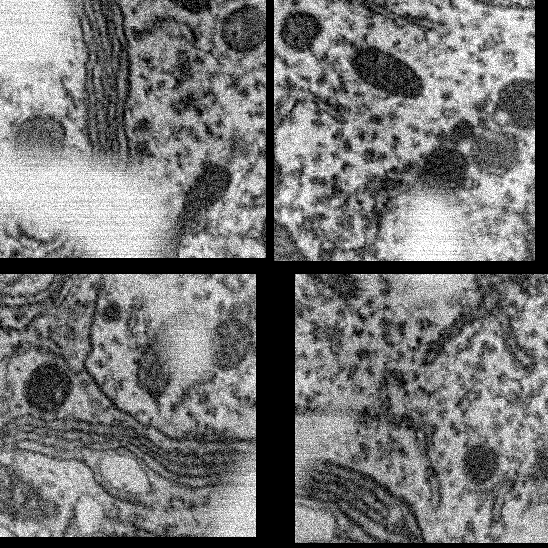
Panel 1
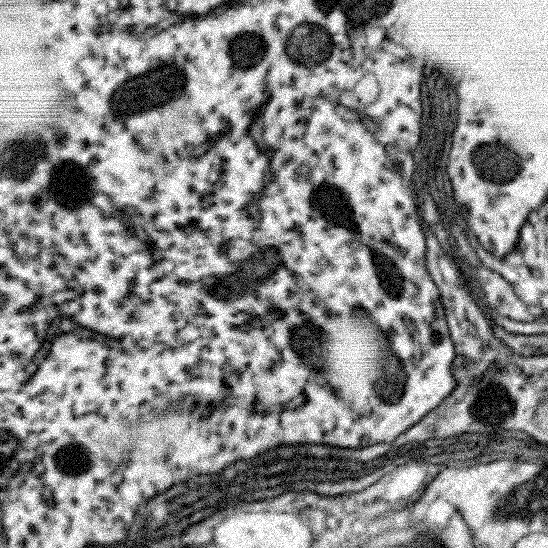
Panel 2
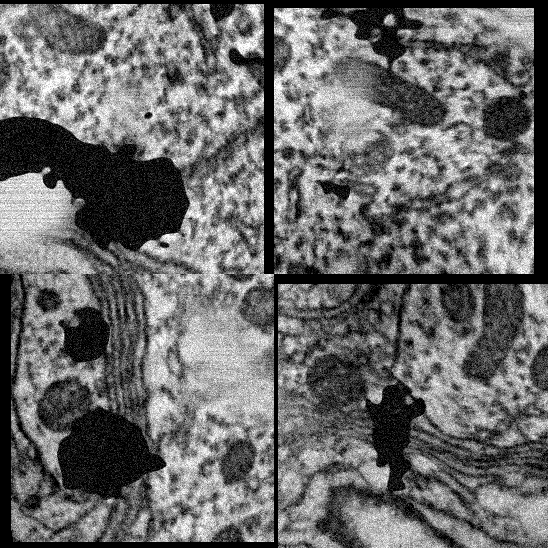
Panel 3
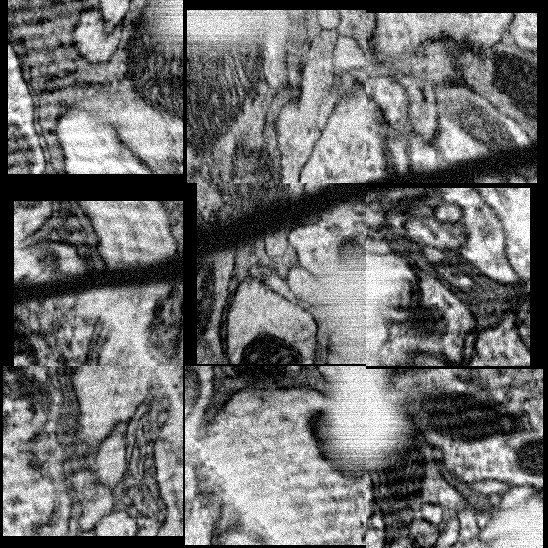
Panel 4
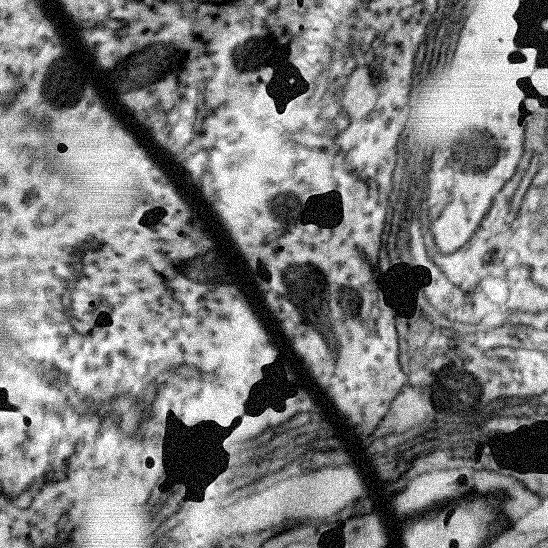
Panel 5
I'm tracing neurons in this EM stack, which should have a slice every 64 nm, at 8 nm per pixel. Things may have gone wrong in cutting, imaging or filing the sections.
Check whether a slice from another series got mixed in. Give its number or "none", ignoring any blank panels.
4

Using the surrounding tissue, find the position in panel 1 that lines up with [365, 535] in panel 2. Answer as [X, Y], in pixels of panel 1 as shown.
[159, 518]

